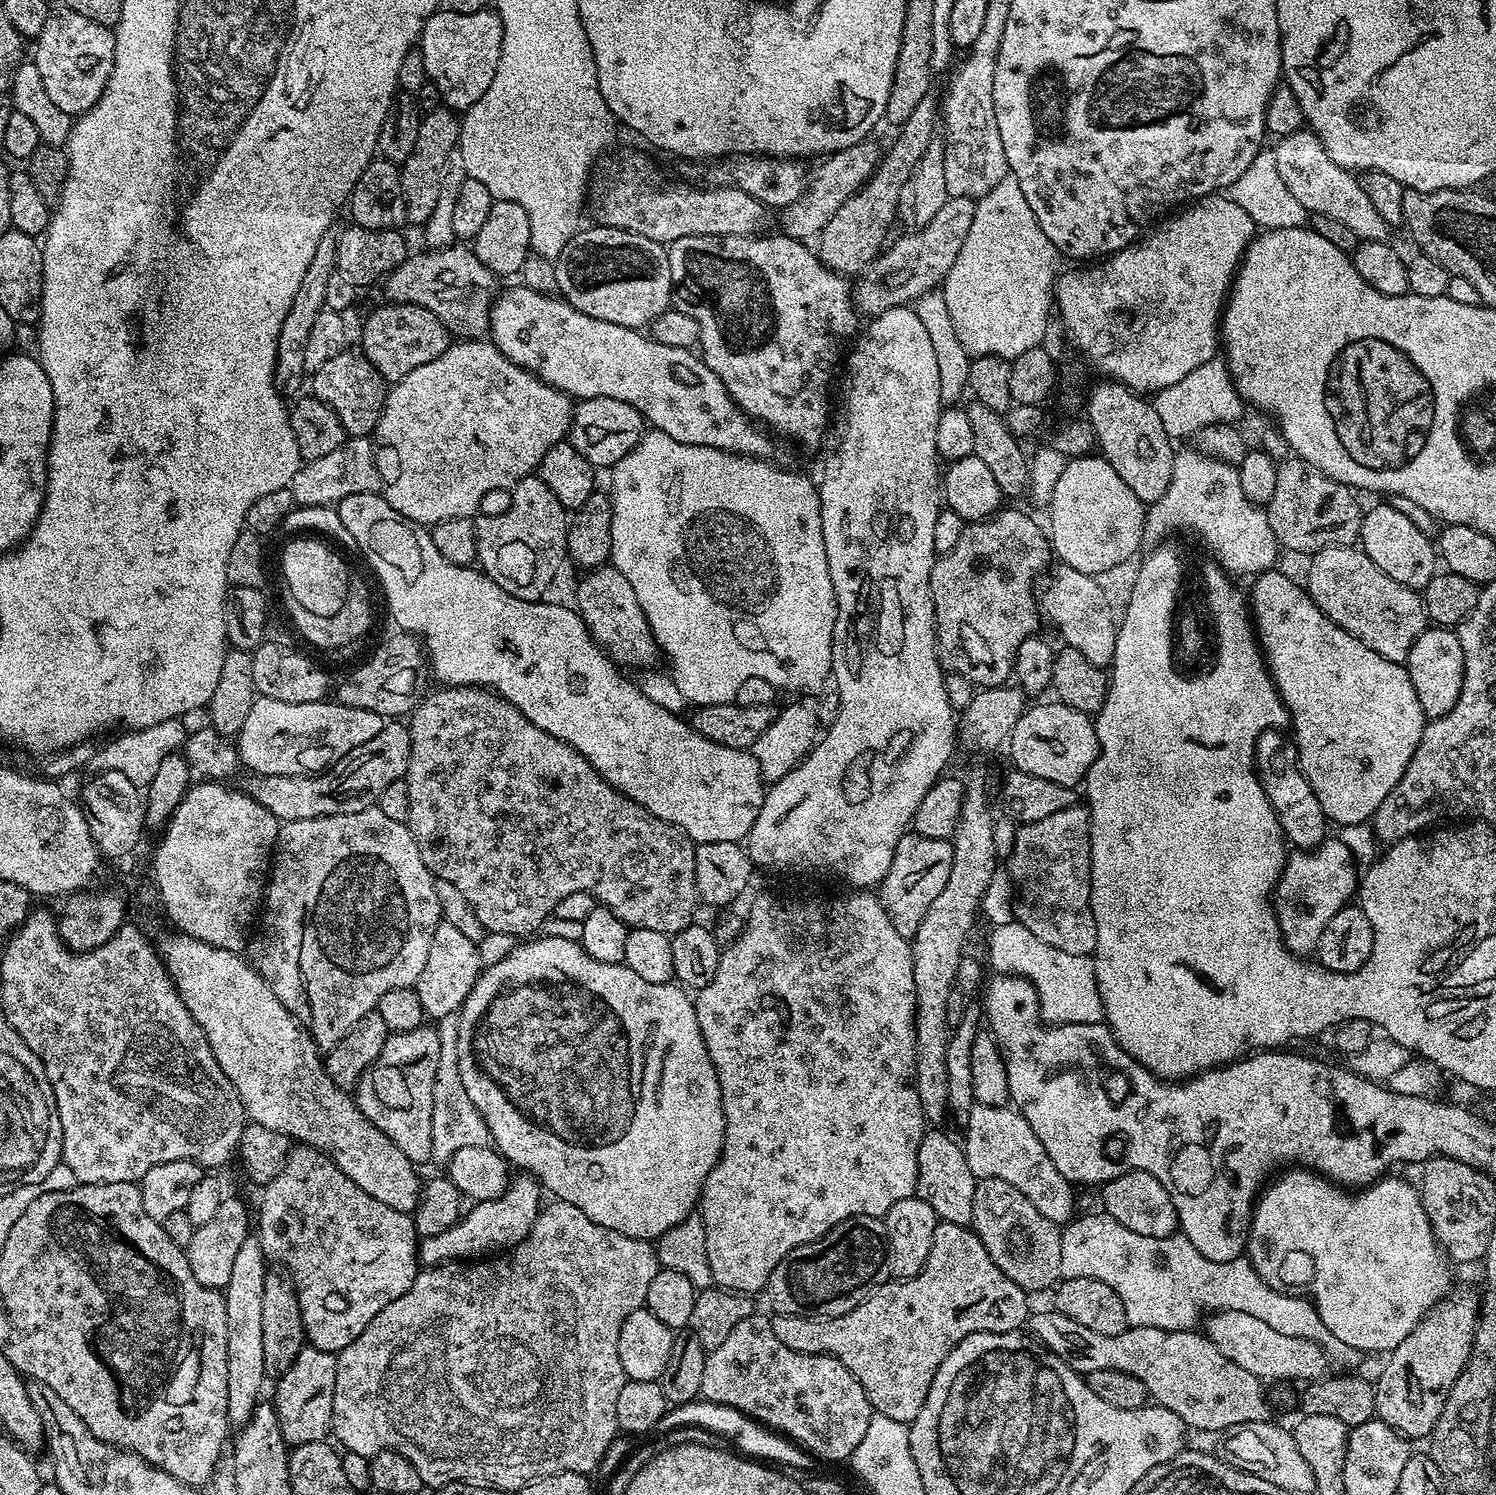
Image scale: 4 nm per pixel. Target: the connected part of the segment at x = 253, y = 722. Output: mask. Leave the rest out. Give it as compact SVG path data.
M265 696L256 698L250 706L246 720L242 723L239 735L234 740L236 748L239 749L241 765L249 773L257 776L270 774L311 776L323 772L325 768L331 768L346 754L350 754L350 750L362 746L362 742L370 742L370 738L374 738L374 734L378 734L378 730L382 730L385 726L385 717L379 716L374 710L362 710L339 702L328 703L327 699L318 702L287 704Z

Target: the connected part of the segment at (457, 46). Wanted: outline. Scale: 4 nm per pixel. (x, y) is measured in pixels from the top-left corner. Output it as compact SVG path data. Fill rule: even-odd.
M491 7L477 12L437 10L428 19L424 29L420 31L418 50L426 66L428 84L442 101L443 107L451 108L457 114L463 114L470 106L474 106L474 102L478 102L478 98L482 98L482 94L486 94L490 82L494 82L494 70L498 70L498 58L502 58L503 29L502 18Z

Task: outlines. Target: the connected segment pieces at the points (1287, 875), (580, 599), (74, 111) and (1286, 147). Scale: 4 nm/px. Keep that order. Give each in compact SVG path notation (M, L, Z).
M1338 838L1325 839L1311 850L1296 850L1285 859L1284 868L1276 883L1272 908L1289 952L1304 958L1315 953L1318 938L1326 930L1326 922L1338 914L1358 892L1356 857Z
M611 563L601 564L593 568L580 580L576 588L574 607L584 619L584 625L591 632L593 640L616 661L617 665L629 664L635 670L648 670L653 667L662 653L654 634L650 630L650 622L638 606L638 598L630 582L622 574L622 570L612 567Z
M69 10L53 11L42 26L42 34L35 37L38 74L46 86L46 94L51 100L66 110L70 117L77 117L81 112L90 110L94 102L106 90L108 79L114 66L115 31L106 25L99 25L90 18L84 18Z
M1301 130L1289 136L1281 136L1275 144L1278 174L1282 174L1282 182L1286 182L1290 194L1302 202L1308 213L1324 214L1342 222L1353 230L1360 242L1389 239L1390 225L1382 218L1382 214L1378 214L1378 210L1374 210L1374 202L1370 202L1366 190L1362 190L1359 179L1333 162L1312 131Z

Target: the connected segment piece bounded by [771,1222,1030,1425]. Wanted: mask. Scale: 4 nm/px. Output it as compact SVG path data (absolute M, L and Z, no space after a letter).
M940 1222L934 1230L930 1254L918 1275L909 1280L889 1279L887 1284L881 1284L871 1296L854 1306L854 1310L838 1318L776 1314L771 1321L774 1334L785 1346L790 1346L790 1350L838 1358L838 1362L842 1362L842 1366L862 1382L862 1390L866 1390L866 1398L870 1398L873 1413L911 1425L926 1402L926 1394L930 1394L938 1366L946 1362L946 1354L950 1354L950 1350L970 1334L1023 1329L1030 1315L1028 1300L1029 1293L1010 1282L1010 1278L994 1266L986 1254L986 1246L982 1246L971 1227Z

